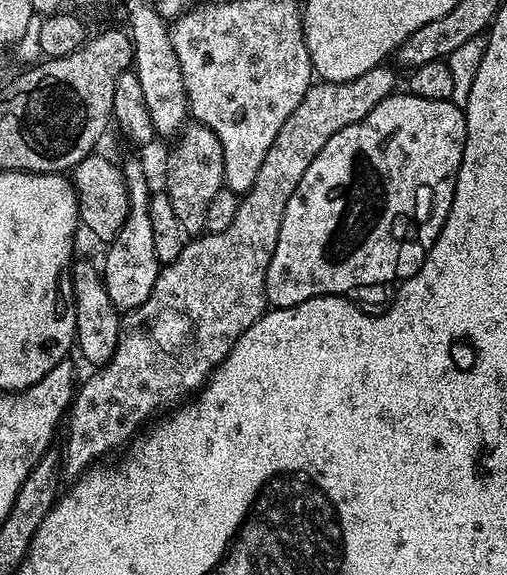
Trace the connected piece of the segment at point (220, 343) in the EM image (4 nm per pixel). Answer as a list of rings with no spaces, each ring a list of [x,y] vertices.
[[[383,64],[372,68],[364,72],[364,76],[356,76],[356,80],[319,81],[311,85],[296,112],[292,112],[292,116],[284,120],[280,132],[276,132],[276,140],[272,140],[272,148],[268,148],[268,156],[264,156],[264,164],[260,172],[256,172],[252,188],[241,195],[232,224],[228,224],[224,232],[206,232],[201,236],[191,237],[183,245],[182,251],[159,269],[152,296],[148,296],[148,300],[144,300],[144,304],[140,304],[135,310],[121,315],[122,327],[119,330],[117,327],[116,345],[109,362],[95,369],[94,375],[83,386],[81,383],[77,387],[64,422],[66,451],[60,454],[60,462],[64,470],[66,466],[70,476],[81,474],[83,470],[105,459],[102,457],[113,450],[121,451],[155,415],[177,407],[183,400],[201,390],[214,369],[226,359],[238,337],[261,314],[266,313],[266,273],[272,260],[272,252],[276,252],[284,208],[288,208],[288,200],[292,192],[296,192],[296,184],[300,184],[304,172],[308,172],[308,164],[320,153],[324,144],[328,144],[328,140],[332,140],[332,136],[336,136],[336,132],[344,127],[364,120],[364,116],[368,116],[368,112],[372,112],[372,108],[376,108],[380,100],[395,93],[394,74],[388,67],[389,65]]]

